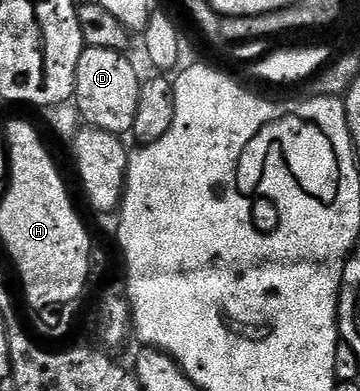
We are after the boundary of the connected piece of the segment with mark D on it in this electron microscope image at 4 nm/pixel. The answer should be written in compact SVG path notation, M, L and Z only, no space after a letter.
M104 47L83 48L80 63L76 63L76 87L73 102L89 128L126 135L136 123L136 107L140 103L143 78L138 77L126 53L108 51Z

